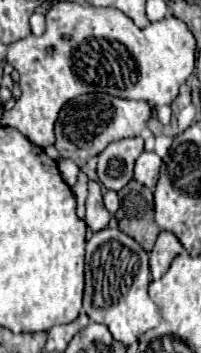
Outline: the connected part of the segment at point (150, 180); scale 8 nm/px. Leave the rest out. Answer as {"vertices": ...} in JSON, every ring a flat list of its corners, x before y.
{"vertices":[[142,152,136,160,136,168,134,168,134,180,148,186,150,190,156,186,158,180,158,170,160,170,160,156,156,152]]}

